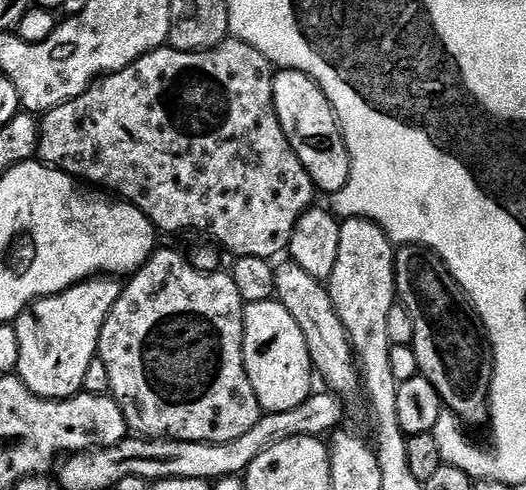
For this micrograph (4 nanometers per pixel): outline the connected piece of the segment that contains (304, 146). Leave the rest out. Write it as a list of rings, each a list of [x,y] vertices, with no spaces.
[[[283,69],[273,79],[273,101],[279,124],[287,133],[287,140],[305,165],[309,177],[320,192],[334,193],[349,181],[351,158],[339,130],[339,120],[331,109],[325,93],[305,73]]]

